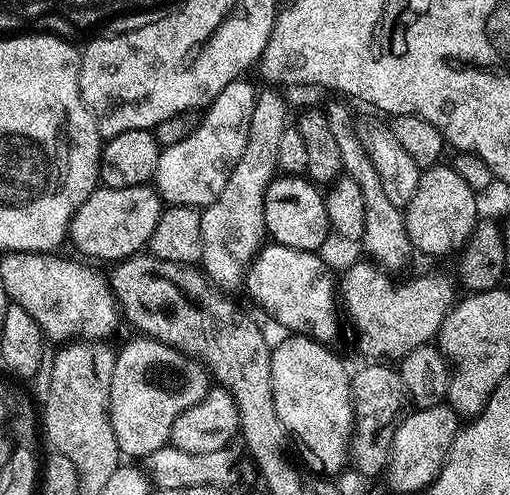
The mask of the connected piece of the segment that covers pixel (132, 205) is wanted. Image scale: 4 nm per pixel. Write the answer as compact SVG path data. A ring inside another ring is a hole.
M151 183L125 188L106 188L98 186L78 206L68 225L70 244L77 248L89 261L112 260L119 262L143 253L148 247L150 234L154 234L154 226L158 226L158 218L162 211L159 192Z

